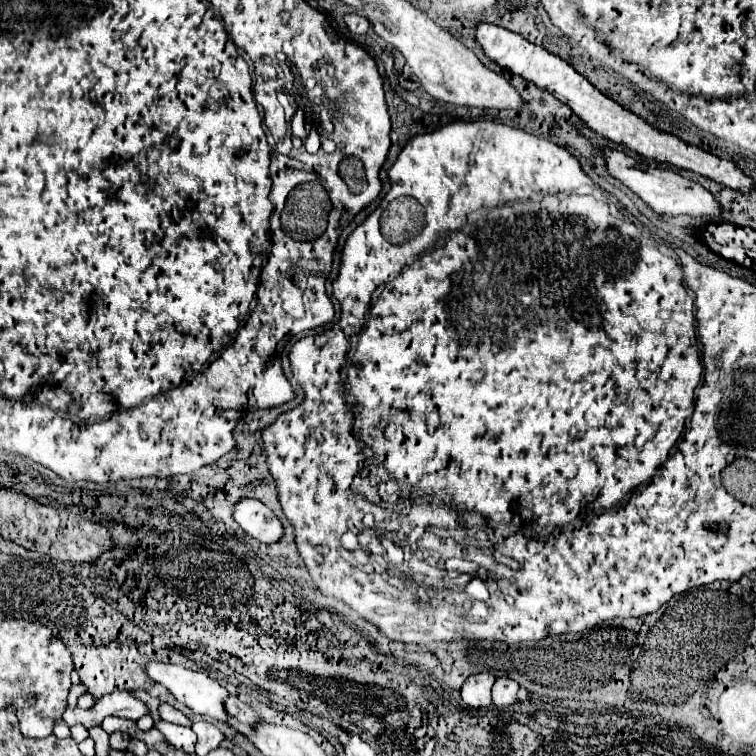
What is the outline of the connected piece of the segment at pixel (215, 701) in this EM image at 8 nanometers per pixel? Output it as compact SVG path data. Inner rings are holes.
M152 661L144 667L144 673L164 685L180 703L184 703L186 707L190 707L194 713L198 715L206 715L210 719L218 719L218 721L226 721L226 711L224 711L224 699L228 697L228 691L216 683L214 679L210 679L206 673L198 673L198 671L192 671L192 669L186 669L182 665L176 665L176 663L160 663L160 661Z

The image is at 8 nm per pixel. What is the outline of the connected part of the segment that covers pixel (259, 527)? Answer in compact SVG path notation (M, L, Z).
M242 499L234 507L234 519L250 537L262 543L276 543L284 535L280 519L258 499Z

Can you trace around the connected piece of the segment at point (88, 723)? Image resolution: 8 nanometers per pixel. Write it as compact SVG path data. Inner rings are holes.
M114 691L112 695L98 699L96 705L88 711L78 709L78 707L66 707L62 719L70 727L76 723L82 723L84 727L92 727L92 725L100 725L102 719L108 715L138 721L140 717L144 717L148 713L150 713L150 709L140 699L136 699L130 691Z

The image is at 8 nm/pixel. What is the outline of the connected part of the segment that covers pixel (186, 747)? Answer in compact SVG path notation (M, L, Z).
M156 721L154 727L166 737L166 741L176 747L182 749L186 753L194 753L194 745L196 745L196 735L190 727L182 727L182 725L174 725L174 723L166 723L166 721Z

